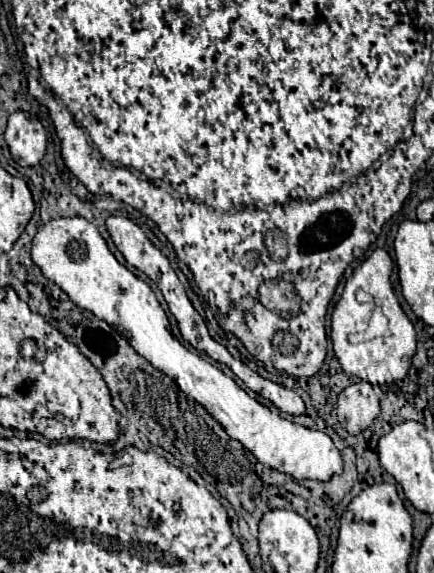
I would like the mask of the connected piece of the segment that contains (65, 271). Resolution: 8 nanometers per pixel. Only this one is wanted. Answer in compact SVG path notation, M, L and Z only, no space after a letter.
M81 216L55 218L47 222L33 238L31 258L41 268L43 276L55 282L77 306L111 324L129 340L139 356L173 378L187 396L203 404L207 412L225 428L225 432L251 450L259 462L273 470L287 472L299 480L329 480L333 474L341 472L341 454L325 432L305 428L285 420L279 414L273 414L217 366L189 352L171 334L167 314L163 312L149 284L117 262L107 248L107 242L91 222Z

